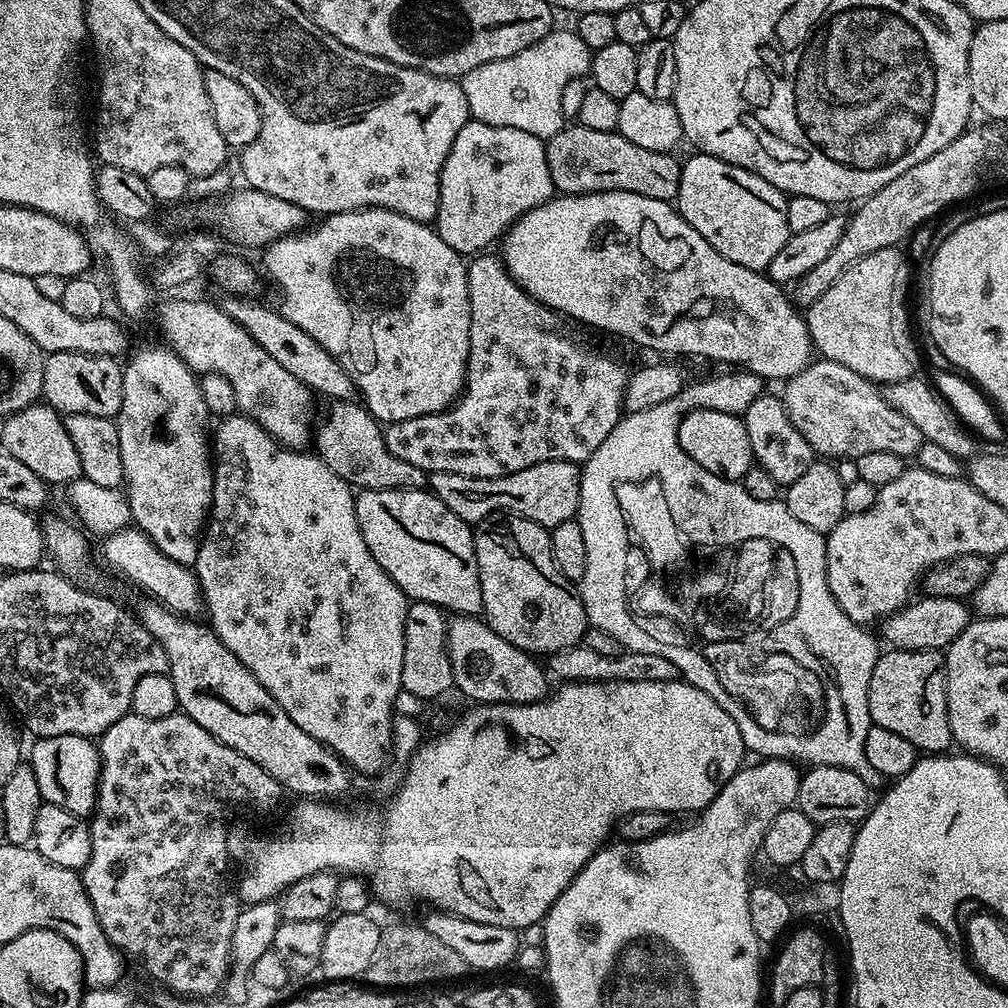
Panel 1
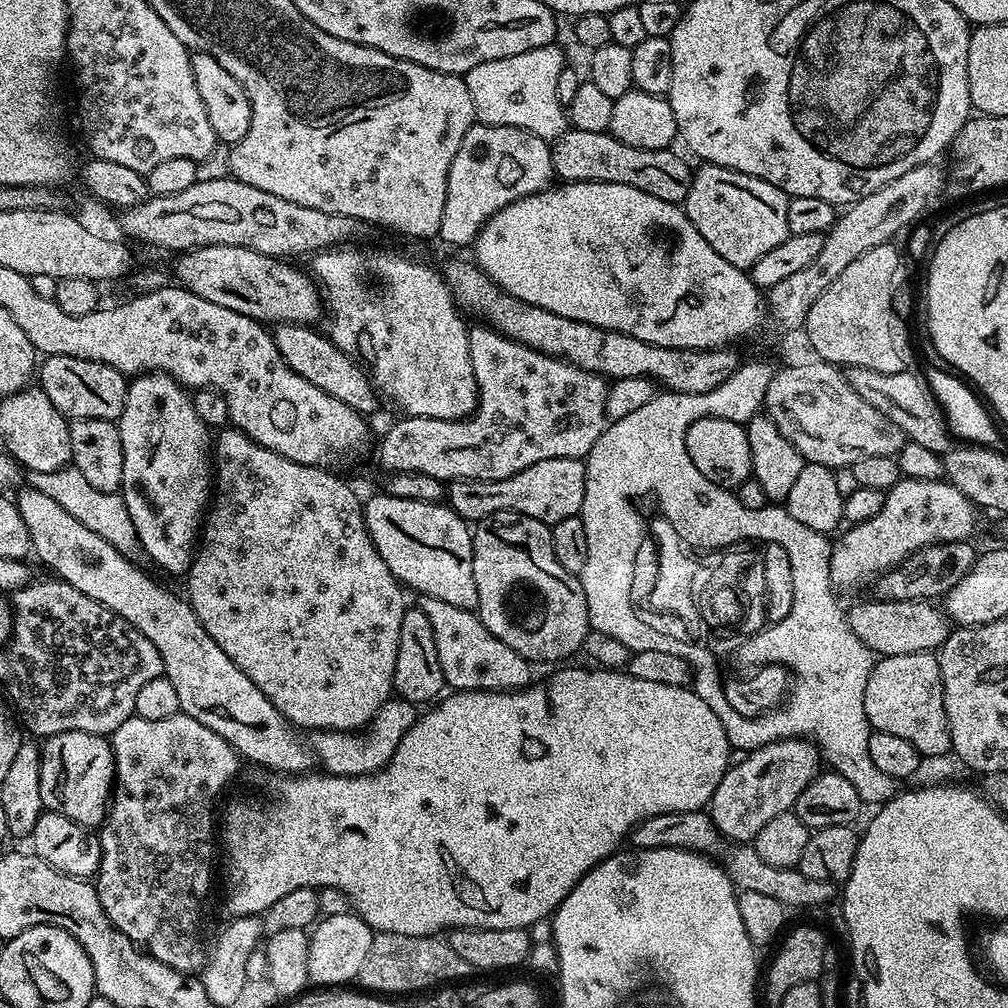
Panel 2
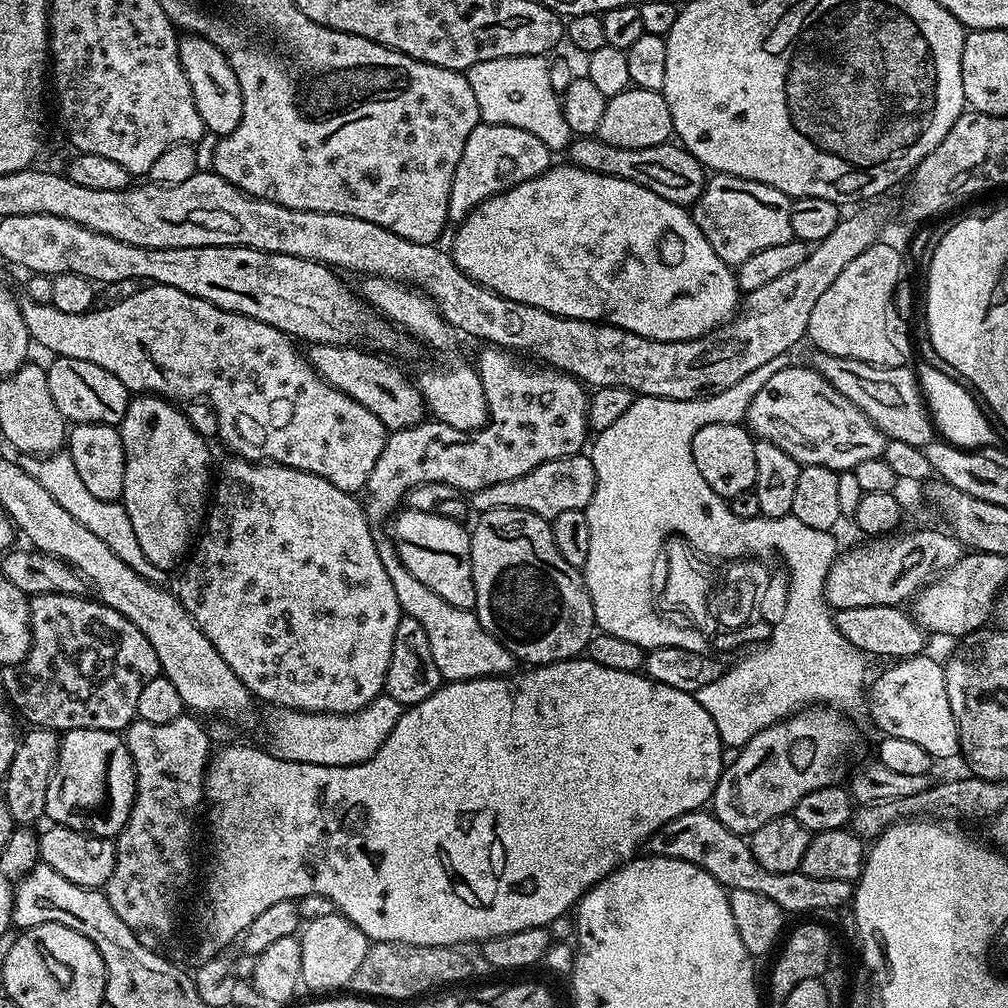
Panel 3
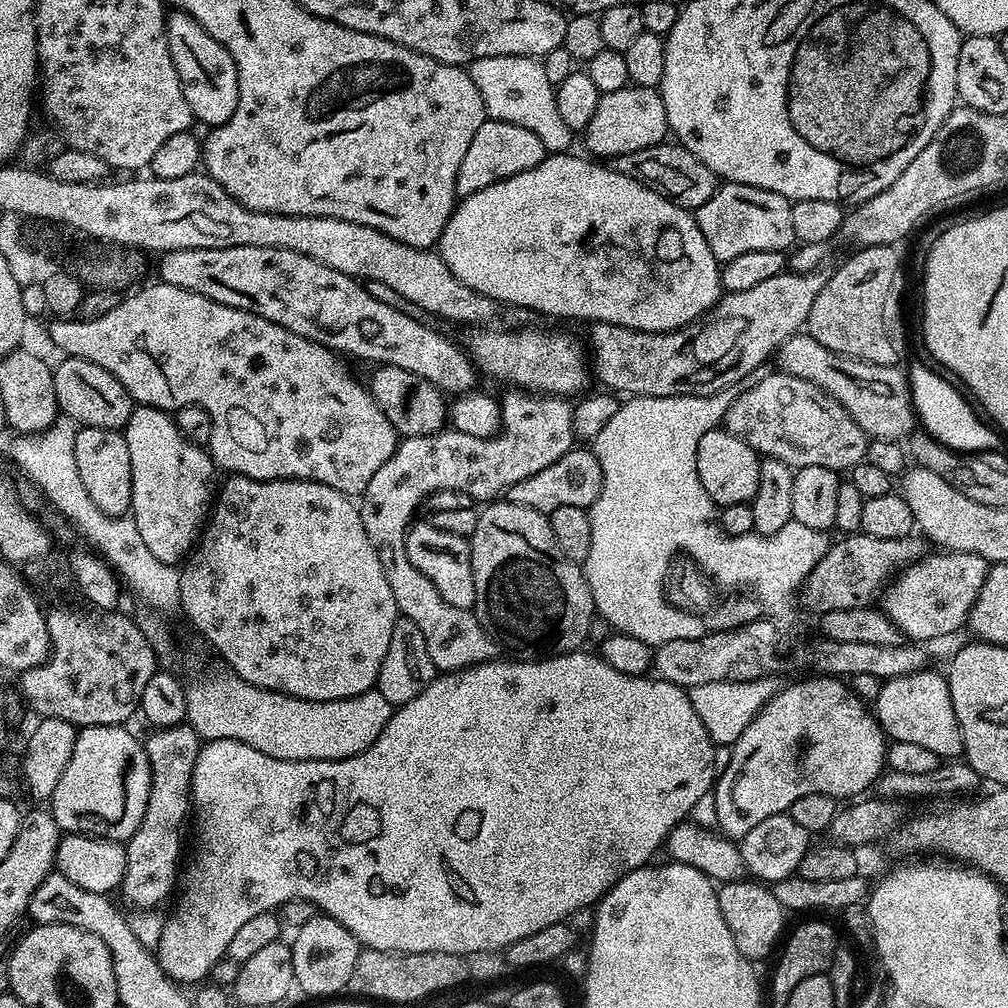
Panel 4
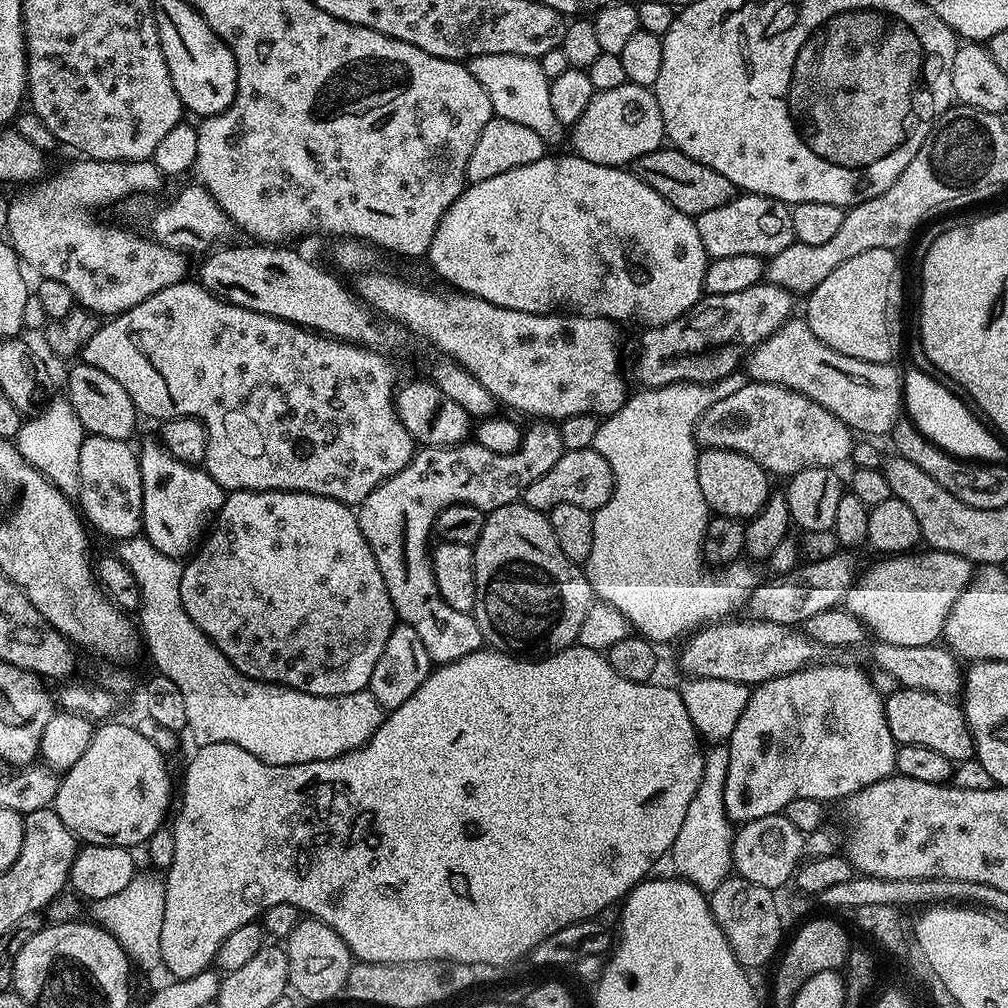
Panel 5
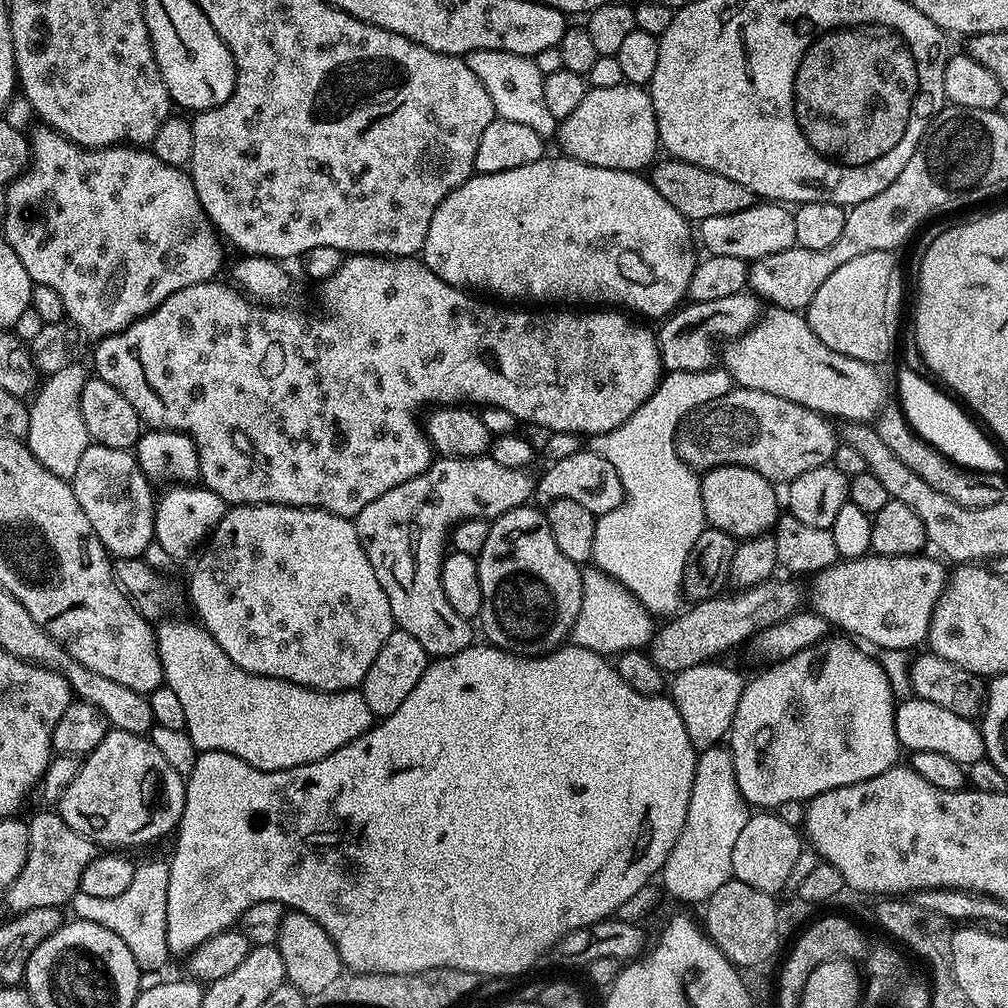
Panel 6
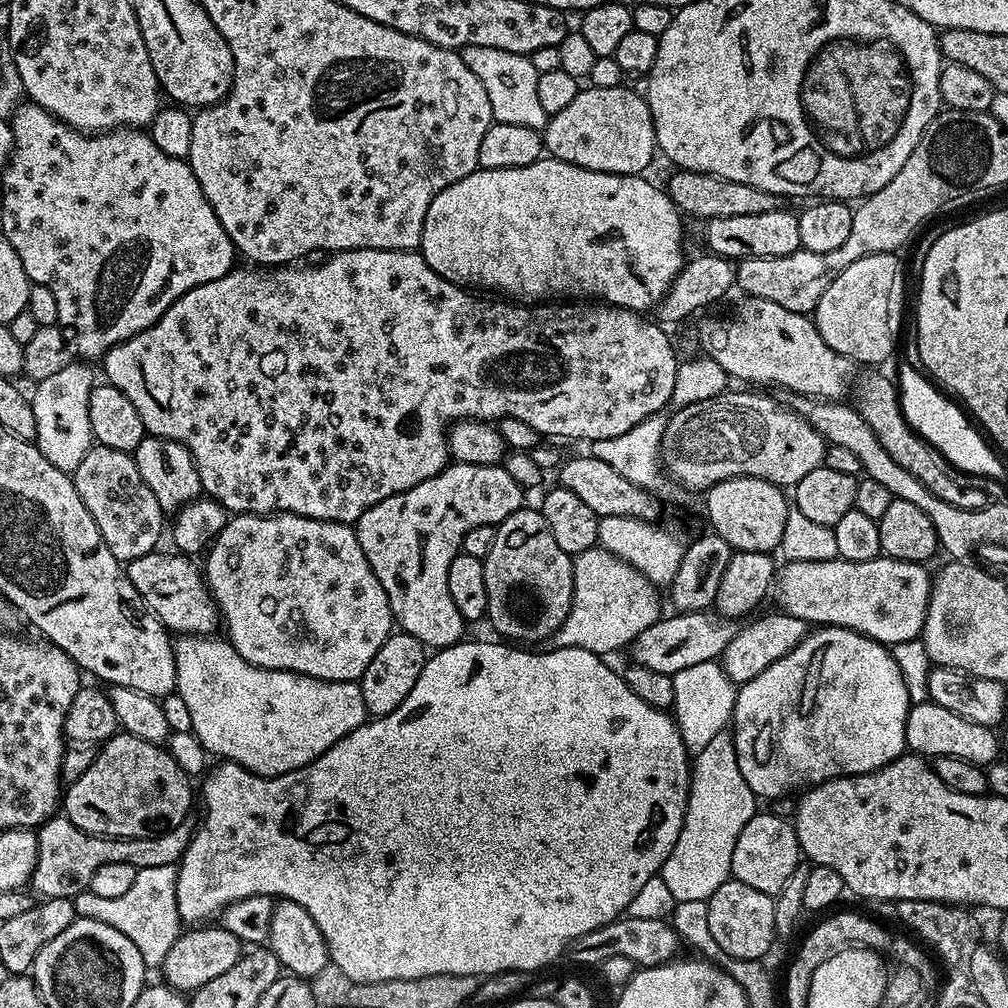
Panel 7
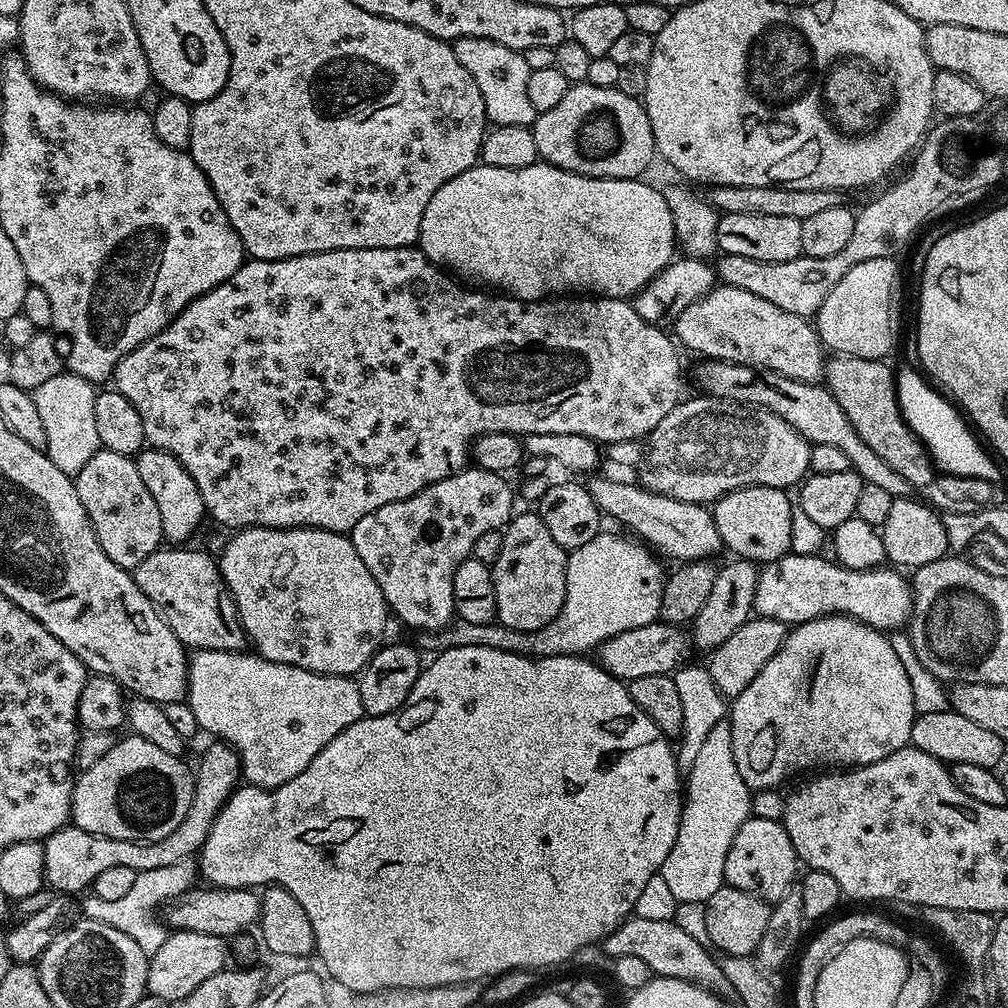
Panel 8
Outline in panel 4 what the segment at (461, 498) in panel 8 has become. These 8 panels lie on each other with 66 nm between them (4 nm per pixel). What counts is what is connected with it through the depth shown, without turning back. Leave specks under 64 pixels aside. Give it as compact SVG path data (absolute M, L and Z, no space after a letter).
M508 390L505 396L499 397L499 401L500 430L490 438L474 438L474 434L462 434L455 430L435 432L429 436L403 437L397 443L392 457L378 469L374 478L370 478L358 504L362 526L366 526L366 538L370 538L374 550L380 552L380 561L386 570L386 582L390 582L390 590L394 590L397 613L410 618L410 622L422 630L422 638L426 638L426 650L430 650L430 662L434 662L440 674L485 664L497 655L498 644L482 627L475 611L450 606L450 602L446 602L446 598L434 590L434 582L430 582L430 578L426 578L426 574L422 574L422 570L410 562L404 540L414 523L412 515L415 512L417 515L427 496L442 490L458 490L462 494L470 494L478 502L495 501L518 482L530 478L530 474L538 474L538 470L546 470L546 466L558 462L558 458L562 458L562 454L574 446L572 404L565 397L533 394L527 390Z

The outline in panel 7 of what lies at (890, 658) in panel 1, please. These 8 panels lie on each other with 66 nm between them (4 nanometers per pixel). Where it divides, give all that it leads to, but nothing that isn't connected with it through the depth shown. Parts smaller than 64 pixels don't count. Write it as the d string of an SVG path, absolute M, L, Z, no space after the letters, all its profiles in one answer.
M931 702L923 703L913 703L904 720L904 742L909 753L925 758L962 758L966 762L981 766L997 763L999 756L996 755L1000 752L1000 744L996 741L997 733L993 729L978 722L970 722L970 718L953 714L952 711L946 710L946 706L938 706Z

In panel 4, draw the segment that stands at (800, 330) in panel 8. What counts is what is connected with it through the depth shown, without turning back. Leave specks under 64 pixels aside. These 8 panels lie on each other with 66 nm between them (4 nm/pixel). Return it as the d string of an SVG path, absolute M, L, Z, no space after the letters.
M801 330L791 336L788 341L780 347L780 351L774 357L774 364L779 371L790 374L794 378L806 378L806 382L814 382L830 398L834 398L858 422L858 426L870 438L878 440L903 441L912 435L917 427L918 419L912 405L911 390L908 384L907 375L899 367L891 364L869 364L867 360L854 360L850 356L842 356L840 353L822 346L807 331Z

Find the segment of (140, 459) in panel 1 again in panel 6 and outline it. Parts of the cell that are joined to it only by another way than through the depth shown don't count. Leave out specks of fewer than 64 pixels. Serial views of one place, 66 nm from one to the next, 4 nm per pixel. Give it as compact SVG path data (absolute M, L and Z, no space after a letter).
M176 482L165 488L168 489L159 493L156 501L155 543L160 544L162 550L172 556L173 561L180 562L183 556L191 557L212 535L218 522L222 522L226 505L221 496L214 494L214 490L196 482Z

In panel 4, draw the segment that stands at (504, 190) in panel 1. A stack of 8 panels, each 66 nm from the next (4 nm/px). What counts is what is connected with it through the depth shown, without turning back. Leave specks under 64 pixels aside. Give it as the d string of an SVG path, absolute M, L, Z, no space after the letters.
M486 118L482 126L478 126L478 134L474 134L466 155L462 158L462 166L458 166L457 197L469 196L494 182L502 182L514 174L522 174L522 170L538 166L545 155L538 134L526 130L526 126L514 126L510 122Z

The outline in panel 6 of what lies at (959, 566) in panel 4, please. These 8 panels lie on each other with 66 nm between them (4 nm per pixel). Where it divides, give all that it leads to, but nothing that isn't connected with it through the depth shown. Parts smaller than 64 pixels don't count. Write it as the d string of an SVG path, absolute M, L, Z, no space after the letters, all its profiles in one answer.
M869 554L857 560L841 559L811 577L811 611L826 618L829 625L838 624L849 637L869 640L880 648L923 645L928 639L932 615L949 577L949 573L944 572L945 565L935 555L928 555Z

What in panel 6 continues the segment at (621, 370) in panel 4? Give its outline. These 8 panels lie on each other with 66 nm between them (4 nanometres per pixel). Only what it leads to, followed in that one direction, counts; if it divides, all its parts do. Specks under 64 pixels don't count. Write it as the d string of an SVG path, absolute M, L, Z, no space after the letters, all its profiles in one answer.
M748 290L730 294L730 298L718 298L715 302L685 303L658 328L661 365L668 372L701 372L713 367L718 360L718 345L737 340L752 329L762 315L760 306L761 298Z

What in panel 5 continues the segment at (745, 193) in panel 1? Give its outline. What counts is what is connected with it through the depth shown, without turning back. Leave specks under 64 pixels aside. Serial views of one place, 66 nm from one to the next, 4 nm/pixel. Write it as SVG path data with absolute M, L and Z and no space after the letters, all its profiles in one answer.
M737 195L728 204L706 210L706 214L695 217L695 221L698 238L702 238L702 246L712 258L734 254L770 258L778 254L778 250L786 250L786 246L796 240L791 207L769 196Z

